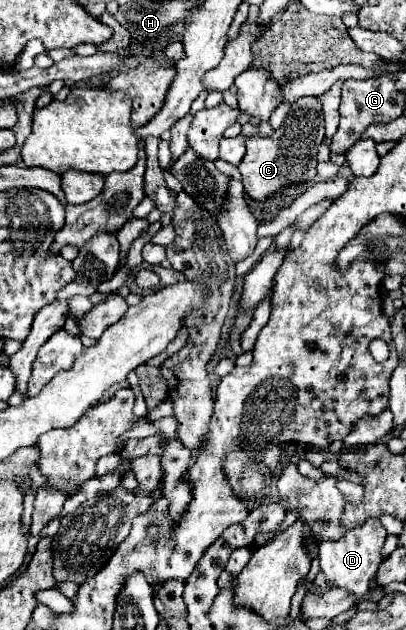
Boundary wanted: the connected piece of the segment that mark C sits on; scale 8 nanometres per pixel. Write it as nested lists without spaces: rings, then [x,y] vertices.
[[[302,97],[294,101],[290,113],[284,119],[284,137],[248,137],[246,155],[238,169],[242,173],[242,185],[252,201],[266,201],[280,189],[296,183],[316,179],[316,153],[324,141],[324,115],[316,97]]]

